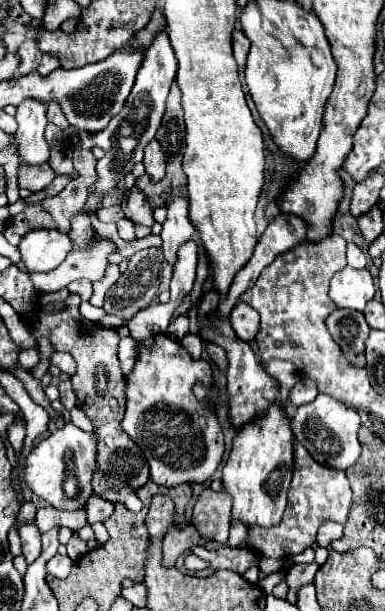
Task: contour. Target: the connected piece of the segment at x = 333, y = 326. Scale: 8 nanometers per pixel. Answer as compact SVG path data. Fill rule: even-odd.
M336 309L326 319L326 327L332 335L332 339L340 345L344 357L354 367L366 367L364 349L368 339L368 323L364 321L364 315L360 311L350 309Z

